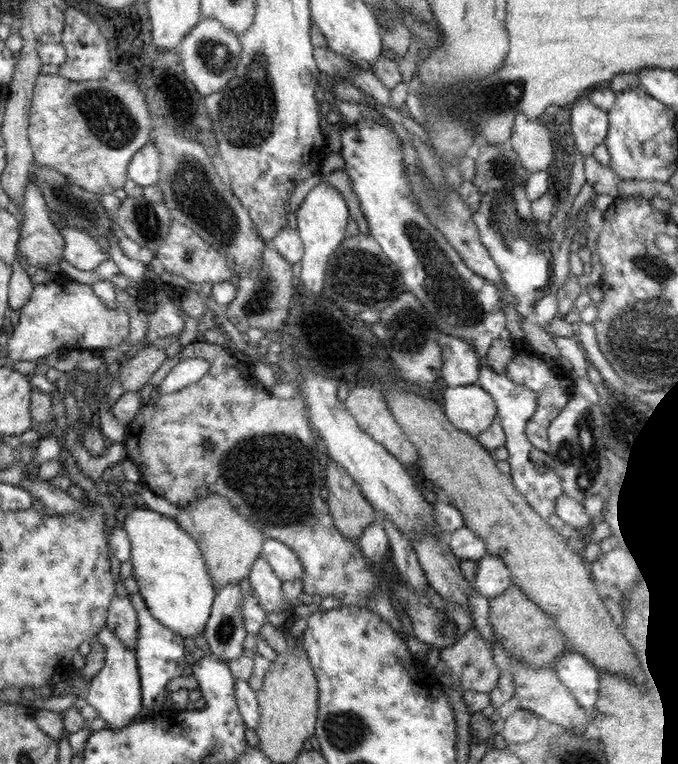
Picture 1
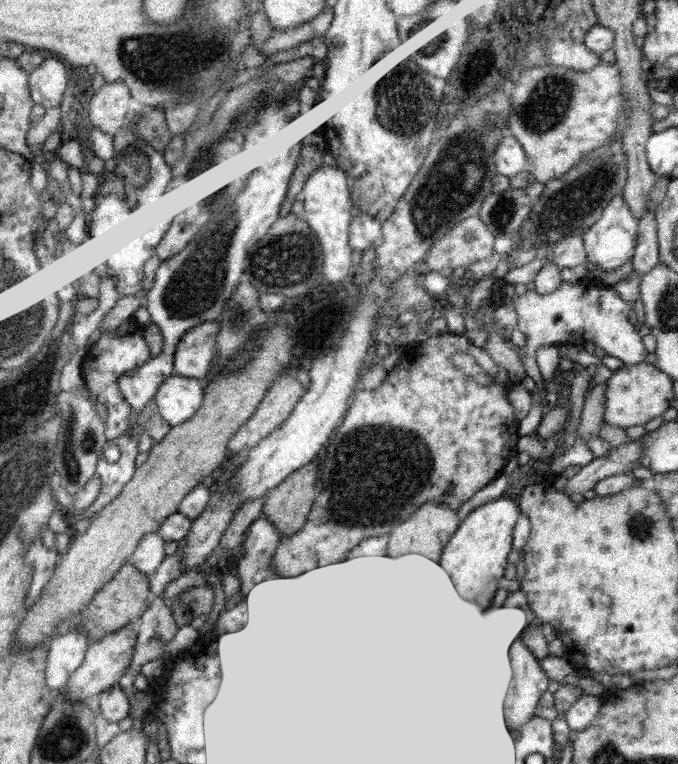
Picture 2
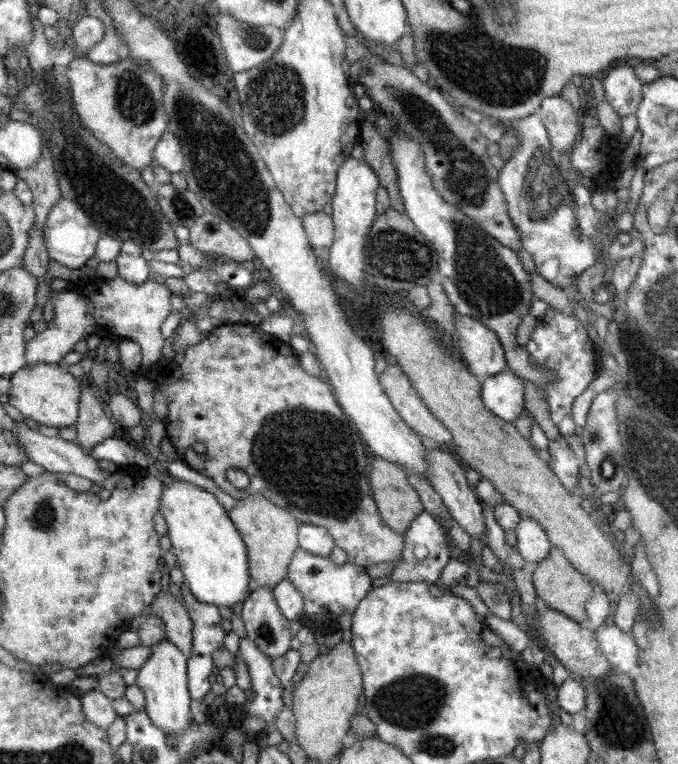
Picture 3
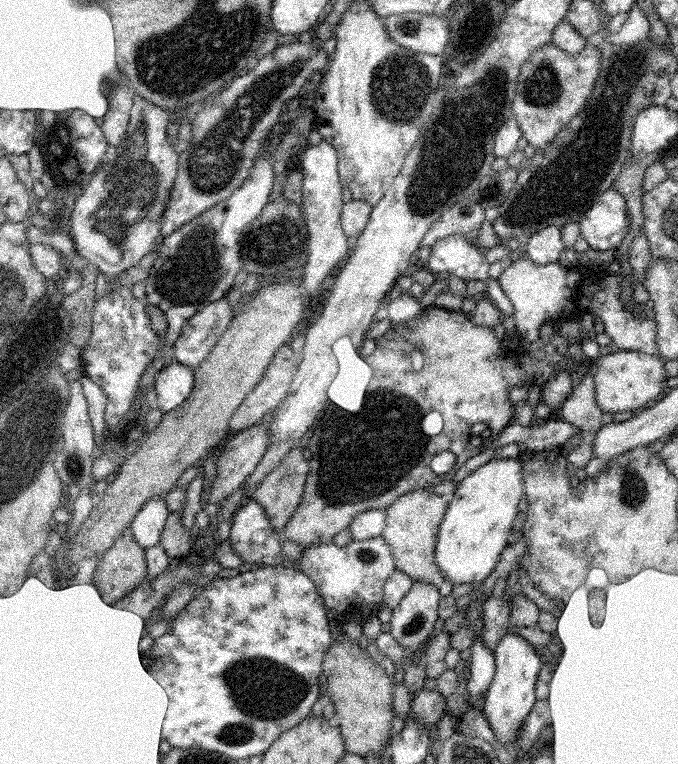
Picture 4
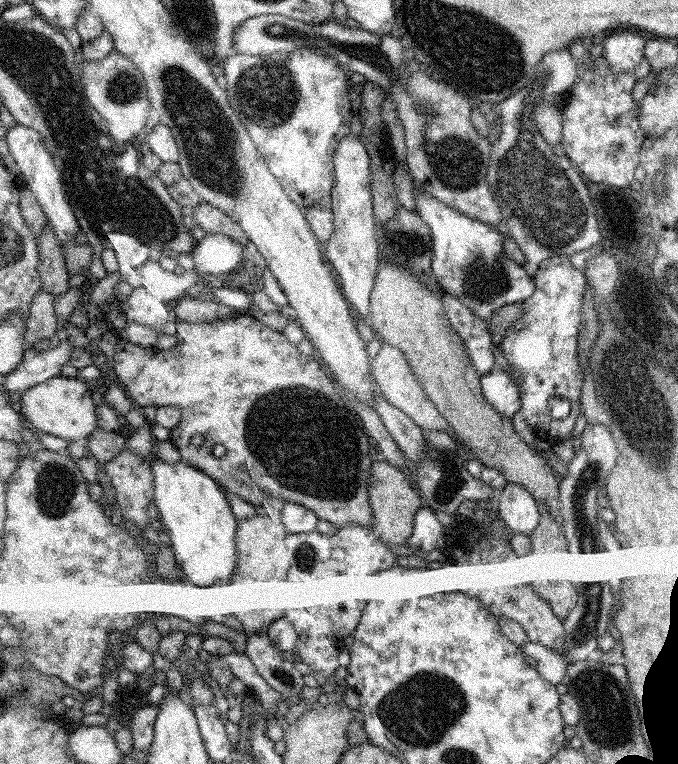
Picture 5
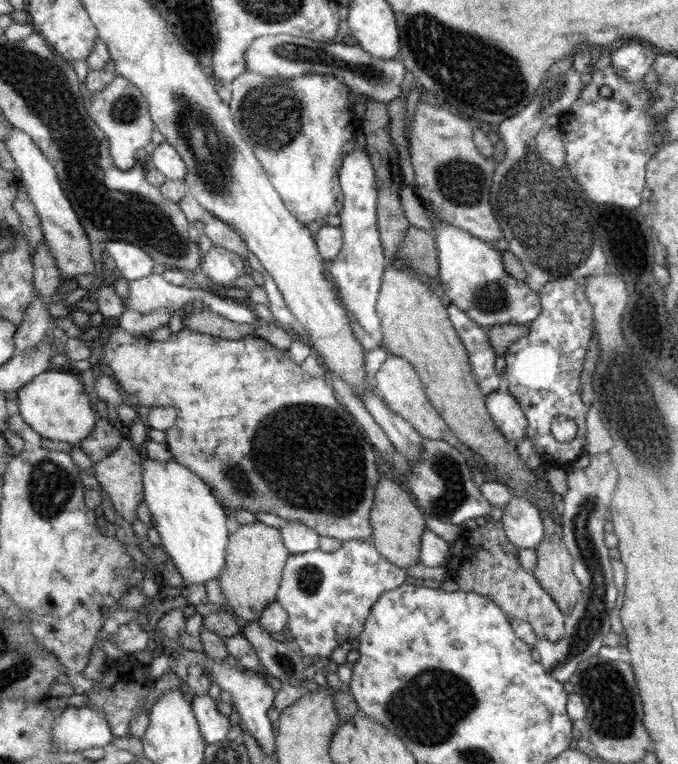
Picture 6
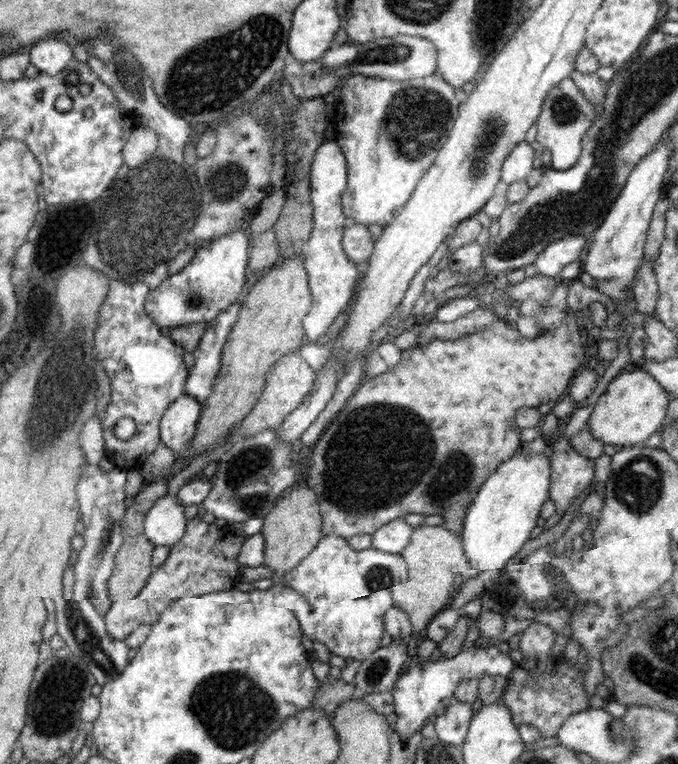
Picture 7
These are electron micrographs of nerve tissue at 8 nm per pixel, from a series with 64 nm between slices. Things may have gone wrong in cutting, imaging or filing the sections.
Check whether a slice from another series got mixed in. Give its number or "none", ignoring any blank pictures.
none

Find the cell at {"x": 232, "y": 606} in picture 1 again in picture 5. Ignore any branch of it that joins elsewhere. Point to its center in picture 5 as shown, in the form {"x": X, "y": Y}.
{"x": 269, "y": 663}

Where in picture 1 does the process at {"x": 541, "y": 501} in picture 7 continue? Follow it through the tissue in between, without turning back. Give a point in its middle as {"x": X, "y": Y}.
{"x": 170, "y": 574}

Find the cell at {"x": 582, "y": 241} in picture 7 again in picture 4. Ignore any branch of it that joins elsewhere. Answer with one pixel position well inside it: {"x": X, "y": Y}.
{"x": 545, "y": 247}

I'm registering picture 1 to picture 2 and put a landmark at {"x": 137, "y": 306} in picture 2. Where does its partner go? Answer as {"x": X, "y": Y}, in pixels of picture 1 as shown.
{"x": 513, "y": 325}

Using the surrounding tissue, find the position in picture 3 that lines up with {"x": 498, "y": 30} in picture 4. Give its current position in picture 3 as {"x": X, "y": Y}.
{"x": 176, "y": 47}

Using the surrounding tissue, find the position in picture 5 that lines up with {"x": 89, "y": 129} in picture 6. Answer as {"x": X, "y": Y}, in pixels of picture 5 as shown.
{"x": 84, "y": 109}

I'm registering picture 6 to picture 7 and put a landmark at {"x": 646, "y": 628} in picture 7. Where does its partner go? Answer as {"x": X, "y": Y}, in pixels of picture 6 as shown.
{"x": 21, "y": 627}

